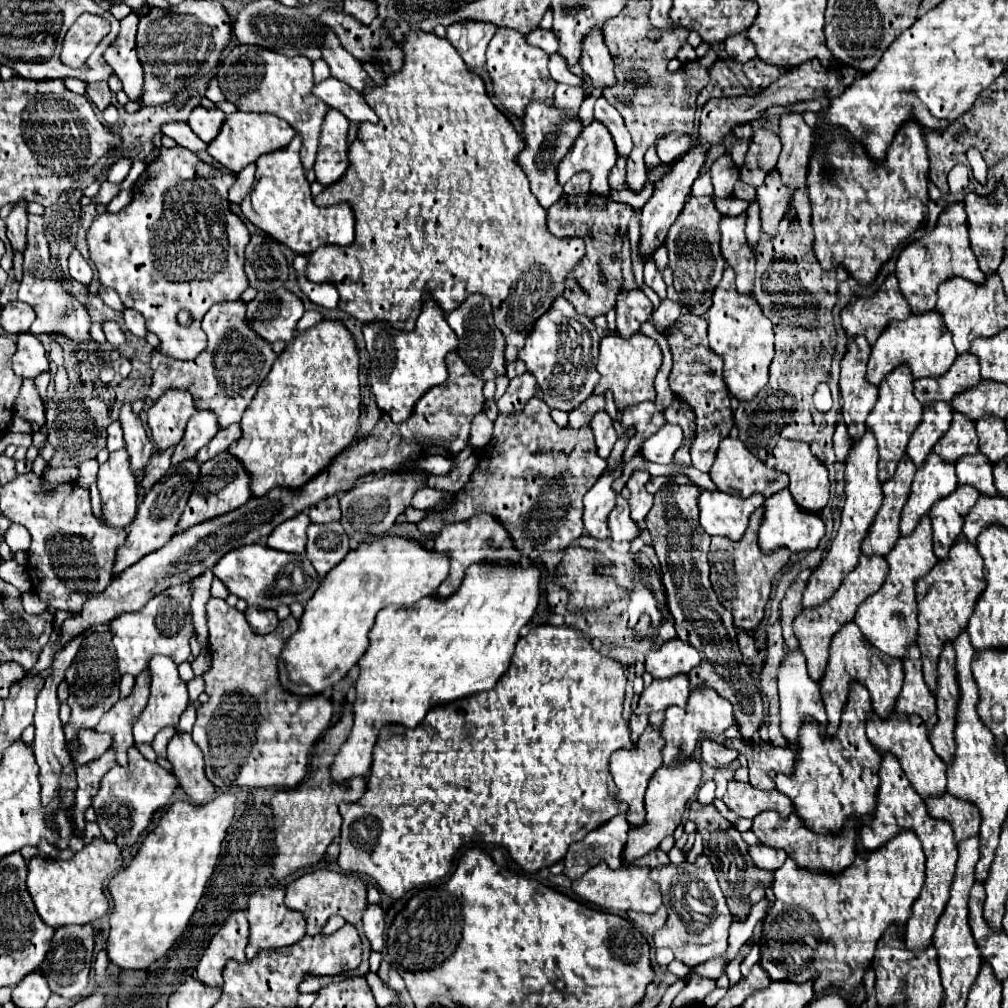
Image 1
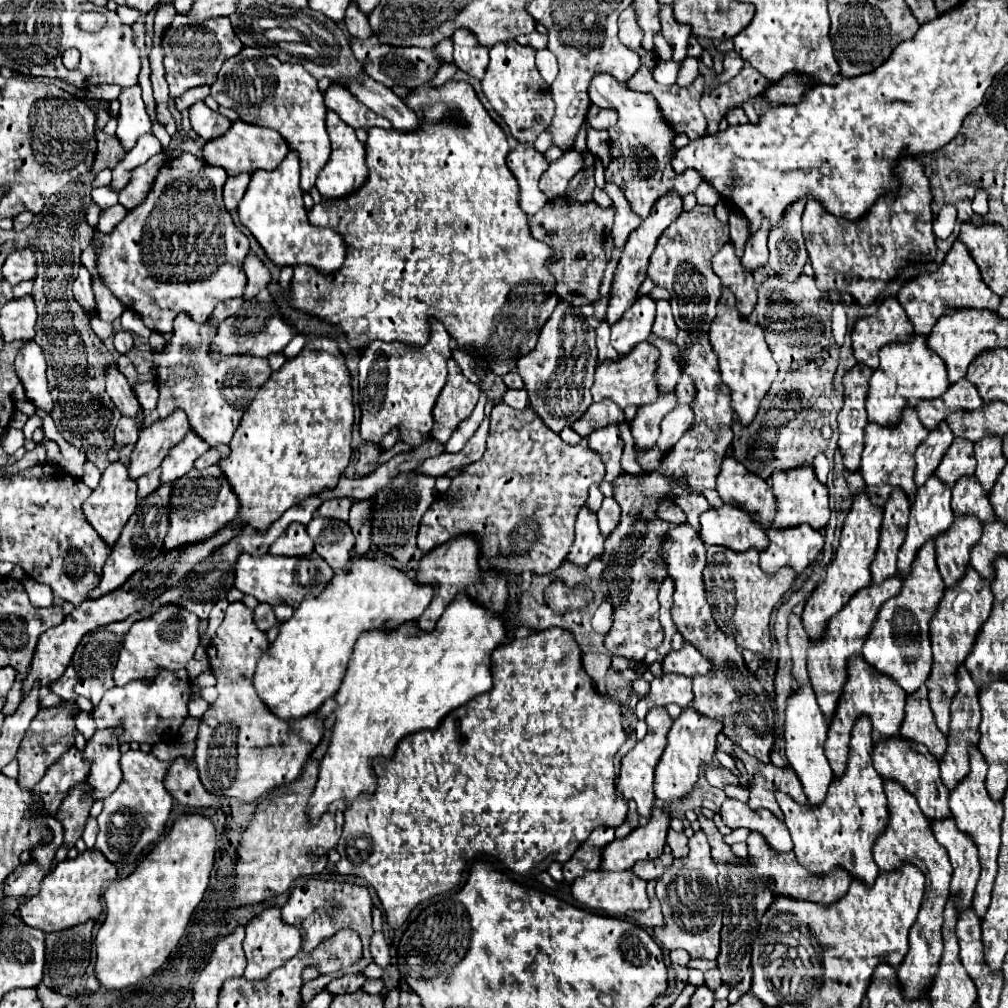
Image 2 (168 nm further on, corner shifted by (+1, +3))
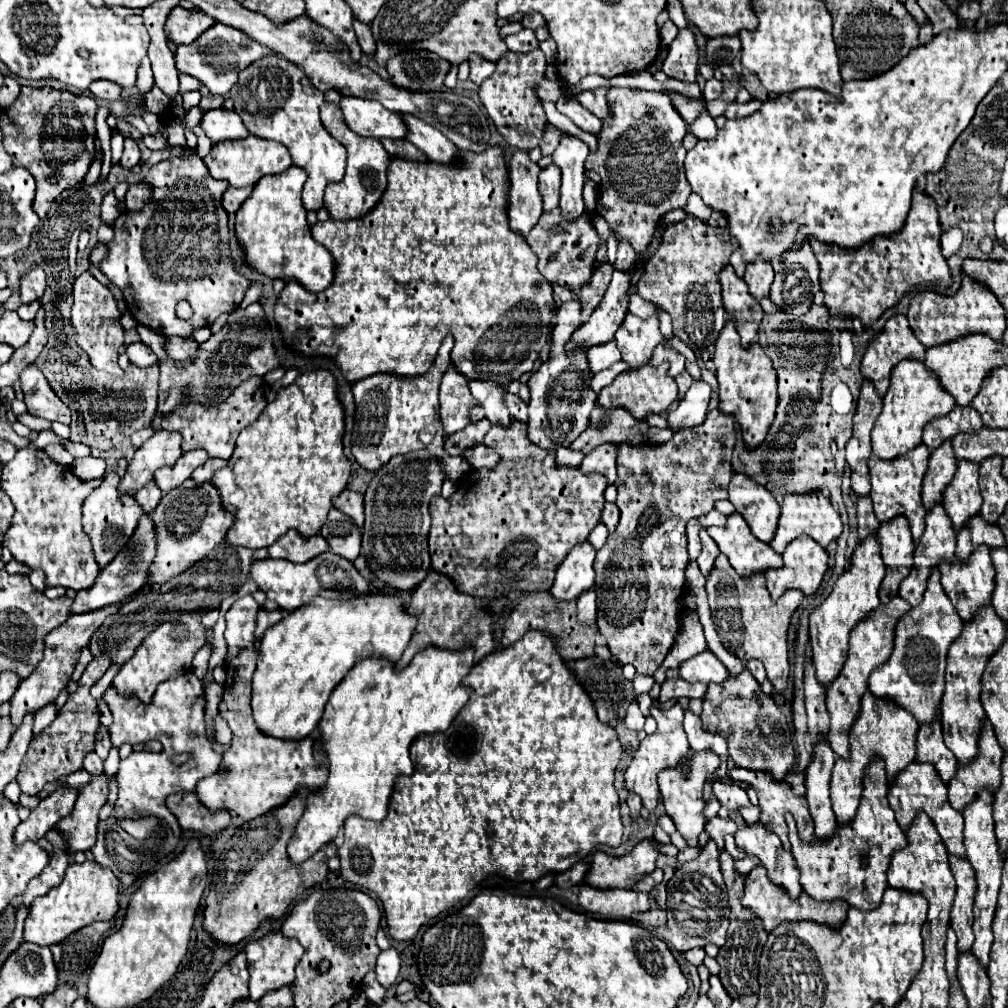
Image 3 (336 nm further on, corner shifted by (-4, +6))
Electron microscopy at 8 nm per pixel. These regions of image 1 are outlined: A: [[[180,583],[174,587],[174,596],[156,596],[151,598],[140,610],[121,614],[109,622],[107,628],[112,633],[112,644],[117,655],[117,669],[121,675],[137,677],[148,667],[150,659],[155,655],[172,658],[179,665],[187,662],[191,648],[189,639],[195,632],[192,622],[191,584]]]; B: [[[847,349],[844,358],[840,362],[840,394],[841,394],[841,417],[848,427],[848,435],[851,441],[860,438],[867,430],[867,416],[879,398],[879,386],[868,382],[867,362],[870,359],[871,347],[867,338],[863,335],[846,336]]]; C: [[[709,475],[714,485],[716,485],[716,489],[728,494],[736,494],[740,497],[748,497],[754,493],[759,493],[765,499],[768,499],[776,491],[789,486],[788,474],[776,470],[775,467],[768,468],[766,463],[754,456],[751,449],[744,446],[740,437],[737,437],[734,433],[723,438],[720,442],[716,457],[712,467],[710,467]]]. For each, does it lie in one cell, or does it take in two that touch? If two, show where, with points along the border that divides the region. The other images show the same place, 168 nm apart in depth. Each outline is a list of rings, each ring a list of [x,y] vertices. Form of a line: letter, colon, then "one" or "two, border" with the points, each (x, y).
A: one
B: one
C: one

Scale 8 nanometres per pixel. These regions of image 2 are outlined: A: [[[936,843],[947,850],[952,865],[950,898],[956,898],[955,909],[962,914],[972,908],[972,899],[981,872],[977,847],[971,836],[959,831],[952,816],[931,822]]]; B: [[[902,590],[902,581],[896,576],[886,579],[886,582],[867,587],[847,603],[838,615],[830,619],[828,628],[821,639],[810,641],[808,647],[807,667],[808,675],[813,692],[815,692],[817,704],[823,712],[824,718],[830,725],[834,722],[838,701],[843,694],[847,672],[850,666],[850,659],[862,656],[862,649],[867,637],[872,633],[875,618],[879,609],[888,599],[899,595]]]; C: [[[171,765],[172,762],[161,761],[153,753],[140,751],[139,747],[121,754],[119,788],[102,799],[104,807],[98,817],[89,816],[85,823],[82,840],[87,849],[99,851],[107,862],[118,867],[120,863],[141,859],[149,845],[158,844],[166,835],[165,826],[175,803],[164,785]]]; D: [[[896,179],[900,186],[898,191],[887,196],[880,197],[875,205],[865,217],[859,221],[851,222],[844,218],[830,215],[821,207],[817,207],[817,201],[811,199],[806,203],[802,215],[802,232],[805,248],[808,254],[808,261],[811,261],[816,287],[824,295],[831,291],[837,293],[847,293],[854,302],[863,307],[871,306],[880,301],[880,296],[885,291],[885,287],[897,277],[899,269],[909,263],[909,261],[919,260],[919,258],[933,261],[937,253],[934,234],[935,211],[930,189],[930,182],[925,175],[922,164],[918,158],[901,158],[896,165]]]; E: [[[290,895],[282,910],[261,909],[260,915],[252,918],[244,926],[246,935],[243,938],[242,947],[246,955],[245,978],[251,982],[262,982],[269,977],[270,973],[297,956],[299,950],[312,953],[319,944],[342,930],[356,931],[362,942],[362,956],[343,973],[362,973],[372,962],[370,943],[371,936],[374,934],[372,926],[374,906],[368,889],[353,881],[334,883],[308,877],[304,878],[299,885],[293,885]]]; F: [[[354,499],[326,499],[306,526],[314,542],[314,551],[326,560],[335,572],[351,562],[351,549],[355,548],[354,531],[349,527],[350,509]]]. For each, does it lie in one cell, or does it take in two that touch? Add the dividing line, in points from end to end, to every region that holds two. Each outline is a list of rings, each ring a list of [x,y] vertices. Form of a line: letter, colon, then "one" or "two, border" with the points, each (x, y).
A: one
B: one
C: two, border (96, 818), (97, 833), (92, 849)
D: one
E: two, border (281, 910), (280, 918), (288, 925), (292, 925), (300, 935), (300, 949)
F: two, border (315, 515), (329, 516), (347, 522)

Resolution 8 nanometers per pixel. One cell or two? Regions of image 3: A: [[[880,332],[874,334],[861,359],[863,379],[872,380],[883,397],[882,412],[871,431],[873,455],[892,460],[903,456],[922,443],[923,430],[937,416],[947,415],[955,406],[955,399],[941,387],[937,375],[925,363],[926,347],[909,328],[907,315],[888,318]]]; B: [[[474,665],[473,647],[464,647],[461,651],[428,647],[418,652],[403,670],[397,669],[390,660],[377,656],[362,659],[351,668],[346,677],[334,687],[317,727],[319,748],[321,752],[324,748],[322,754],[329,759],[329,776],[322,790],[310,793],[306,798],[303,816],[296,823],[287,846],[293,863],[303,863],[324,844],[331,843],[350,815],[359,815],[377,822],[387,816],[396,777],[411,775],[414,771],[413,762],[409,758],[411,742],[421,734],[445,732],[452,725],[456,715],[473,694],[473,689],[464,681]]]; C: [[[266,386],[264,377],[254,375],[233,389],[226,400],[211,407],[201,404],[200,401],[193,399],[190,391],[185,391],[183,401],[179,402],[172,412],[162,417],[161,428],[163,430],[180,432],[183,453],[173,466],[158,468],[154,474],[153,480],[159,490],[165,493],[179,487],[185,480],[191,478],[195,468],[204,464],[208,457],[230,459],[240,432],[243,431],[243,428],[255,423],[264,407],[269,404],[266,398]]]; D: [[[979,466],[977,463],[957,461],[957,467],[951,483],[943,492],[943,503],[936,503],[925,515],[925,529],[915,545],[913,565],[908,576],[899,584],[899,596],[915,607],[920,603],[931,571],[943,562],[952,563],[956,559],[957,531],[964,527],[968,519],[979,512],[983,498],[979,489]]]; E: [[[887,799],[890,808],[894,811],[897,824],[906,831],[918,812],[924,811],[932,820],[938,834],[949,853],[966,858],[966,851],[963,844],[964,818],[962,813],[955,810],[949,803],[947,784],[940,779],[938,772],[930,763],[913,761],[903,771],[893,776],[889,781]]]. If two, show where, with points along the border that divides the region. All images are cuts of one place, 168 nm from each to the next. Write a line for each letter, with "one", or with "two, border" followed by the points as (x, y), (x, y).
A: two, border (924, 361), (917, 358), (902, 359), (890, 371), (889, 384), (883, 397)
B: one
C: two, border (183, 452), (202, 448), (209, 456)
D: two, border (943, 503), (944, 511), (956, 531)
E: one

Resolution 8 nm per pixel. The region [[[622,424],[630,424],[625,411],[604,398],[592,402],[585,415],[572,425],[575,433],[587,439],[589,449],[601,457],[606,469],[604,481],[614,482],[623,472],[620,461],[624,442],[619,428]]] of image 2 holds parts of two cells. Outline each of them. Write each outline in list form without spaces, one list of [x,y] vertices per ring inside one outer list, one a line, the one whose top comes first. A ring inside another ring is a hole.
[[[604,398],[599,402],[592,402],[585,415],[573,423],[572,429],[581,438],[587,438],[590,433],[603,429],[603,427],[608,427],[608,425],[620,427],[622,424],[630,424],[625,416],[625,411],[609,399]]]
[[[608,425],[608,427],[593,431],[586,439],[589,449],[598,453],[605,465],[604,481],[614,482],[623,472],[620,461],[624,451],[624,442],[620,428],[616,425]]]

